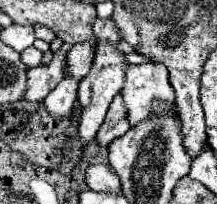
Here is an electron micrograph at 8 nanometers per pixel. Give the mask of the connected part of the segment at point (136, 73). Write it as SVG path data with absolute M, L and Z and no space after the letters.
M142 63L142 65L130 65L124 69L126 81L122 87L122 99L128 113L130 127L138 127L140 121L144 121L154 101L166 101L176 103L174 89L168 81L166 67L160 63Z

